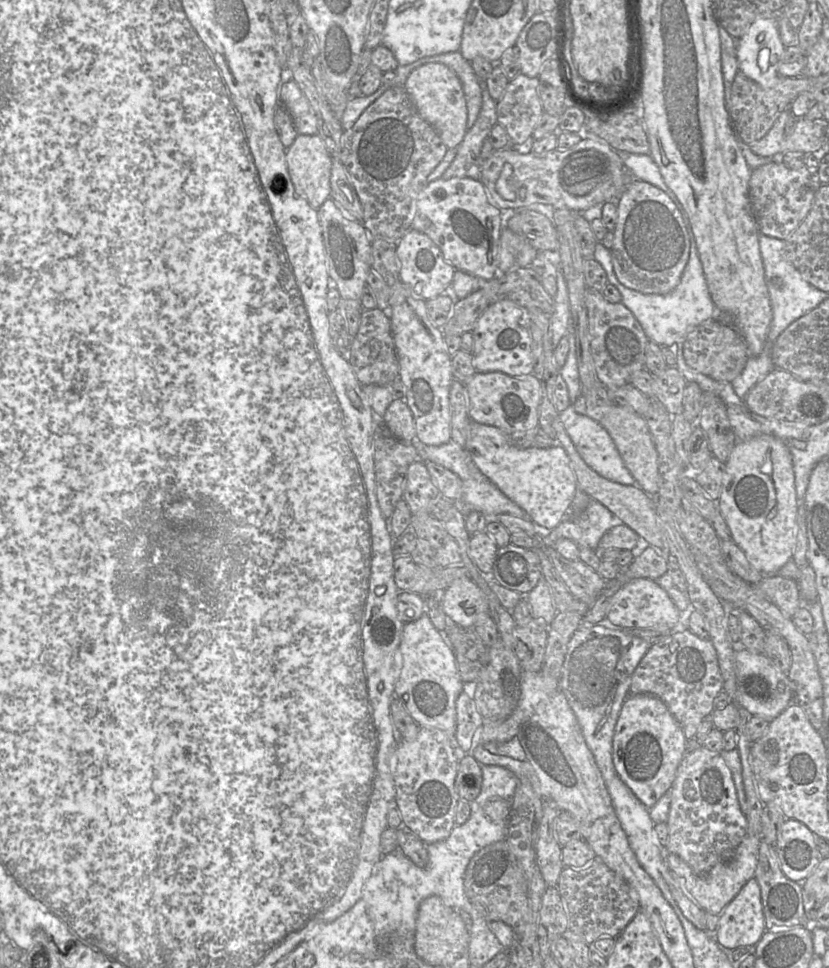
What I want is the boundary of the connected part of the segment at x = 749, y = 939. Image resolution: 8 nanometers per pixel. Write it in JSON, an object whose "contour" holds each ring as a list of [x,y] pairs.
{"contour":[[[752,877],[719,915],[714,937],[723,949],[756,945],[766,931],[760,886]]]}

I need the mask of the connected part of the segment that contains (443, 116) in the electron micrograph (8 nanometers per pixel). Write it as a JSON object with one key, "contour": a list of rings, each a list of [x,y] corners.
{"contour":[[[428,63],[414,69],[404,89],[423,119],[430,123],[448,149],[457,148],[467,132],[467,106],[458,76],[446,65]]]}

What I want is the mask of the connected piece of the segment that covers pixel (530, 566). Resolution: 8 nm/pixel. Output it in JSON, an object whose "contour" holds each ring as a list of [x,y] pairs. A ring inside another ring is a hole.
{"contour":[[[509,543],[497,549],[492,578],[507,589],[527,595],[542,578],[540,559],[535,550]]]}

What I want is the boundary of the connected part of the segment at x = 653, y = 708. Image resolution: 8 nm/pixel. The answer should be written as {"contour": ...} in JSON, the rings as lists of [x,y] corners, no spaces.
{"contour":[[[651,694],[628,695],[625,699],[613,738],[613,764],[622,781],[647,808],[670,792],[686,754],[686,741],[682,727],[661,699]]]}

